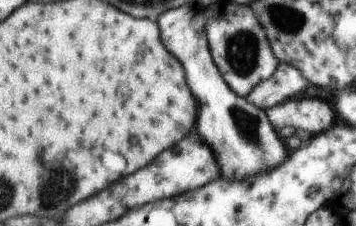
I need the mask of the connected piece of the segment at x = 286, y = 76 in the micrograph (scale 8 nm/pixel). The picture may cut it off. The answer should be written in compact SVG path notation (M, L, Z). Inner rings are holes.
M282 63L272 78L265 79L260 85L248 94L246 99L256 107L268 112L274 106L298 97L308 87L309 80L299 69L290 64Z

